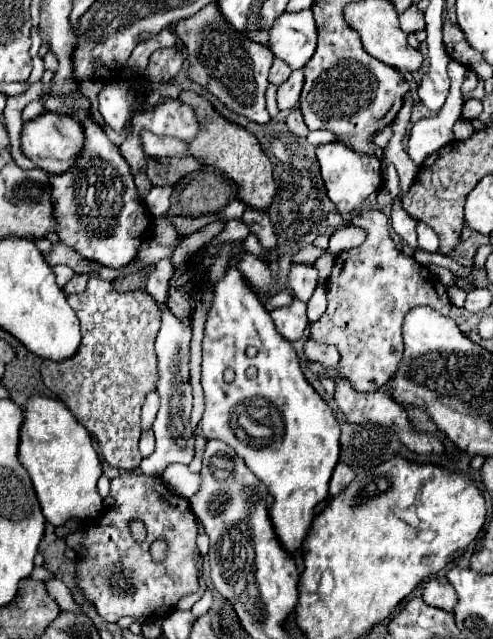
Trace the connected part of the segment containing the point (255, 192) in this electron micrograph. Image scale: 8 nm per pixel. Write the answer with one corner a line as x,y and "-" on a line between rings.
192,91
180,93
178,101
186,103
194,109
194,117
200,125
198,135
194,137
194,141
190,141
190,155
194,159
202,161
202,165
216,167
230,181
234,181
238,185
240,201
244,201
248,207
266,211
272,203
274,193
276,193
276,183
274,183
274,177
272,177
272,165
270,165
268,157
264,155
264,151
260,149
258,139
250,131
246,131
244,127
228,123
224,117
220,117
214,111
214,107
206,99
202,99
200,95
196,95

